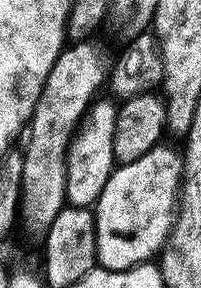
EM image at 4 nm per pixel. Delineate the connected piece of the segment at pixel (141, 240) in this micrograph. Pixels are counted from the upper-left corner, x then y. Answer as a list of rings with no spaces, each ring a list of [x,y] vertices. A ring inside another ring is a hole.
[[[159,144],[140,160],[115,165],[108,184],[93,207],[96,228],[97,265],[104,270],[130,270],[149,263],[163,249],[174,225],[180,189],[182,160],[179,151]]]

